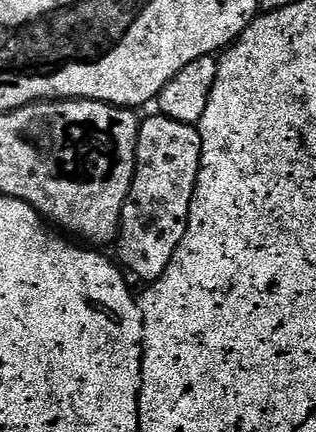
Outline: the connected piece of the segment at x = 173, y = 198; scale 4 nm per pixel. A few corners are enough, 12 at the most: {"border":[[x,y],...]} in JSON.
{"border":[[154,113],[116,257],[152,284],[189,223],[201,167],[196,125]]}

